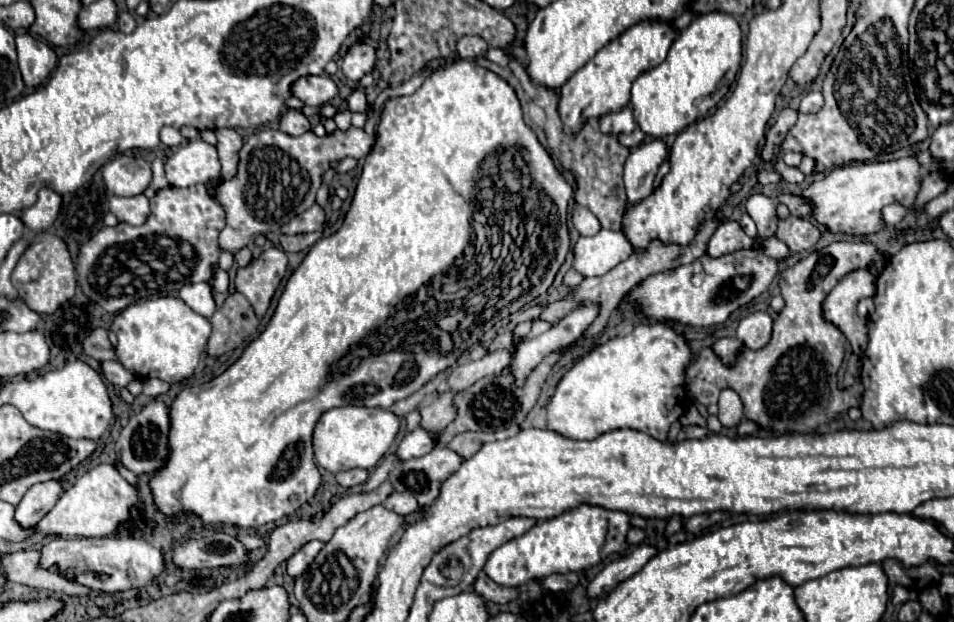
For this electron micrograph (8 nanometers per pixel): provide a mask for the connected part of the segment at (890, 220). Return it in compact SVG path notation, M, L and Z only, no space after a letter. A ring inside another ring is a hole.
M889 204L881 210L881 218L887 226L897 226L905 218L905 214L907 214L907 208L901 204Z

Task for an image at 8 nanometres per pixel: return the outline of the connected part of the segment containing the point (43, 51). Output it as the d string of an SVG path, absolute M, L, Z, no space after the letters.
M31 34L15 36L15 46L17 46L19 70L21 70L23 82L29 88L41 86L57 66L55 52L45 42L33 38Z

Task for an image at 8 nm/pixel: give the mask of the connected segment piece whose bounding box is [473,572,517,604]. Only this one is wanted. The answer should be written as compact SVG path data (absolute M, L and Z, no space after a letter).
M483 572L477 576L473 588L483 600L489 600L489 602L495 602L495 604L507 604L507 602L517 598L515 588L503 588L499 584L495 584L491 578L487 578Z

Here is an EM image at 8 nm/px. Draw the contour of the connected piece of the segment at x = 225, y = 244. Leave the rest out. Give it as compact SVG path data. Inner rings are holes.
M349 126L345 132L335 130L333 134L325 134L323 138L315 136L313 132L305 132L301 136L289 136L285 132L265 128L255 134L251 134L243 148L239 150L239 166L237 174L231 180L221 180L215 188L215 196L219 194L219 204L225 210L225 228L219 234L219 246L229 252L237 252L243 246L249 244L253 234L267 234L277 232L279 226L287 224L293 216L305 212L309 206L315 204L315 192L321 186L321 174L329 170L331 166L339 163L342 159L351 156L357 160L361 156L367 156L371 152L371 146L375 142L375 136L367 136L361 128Z

